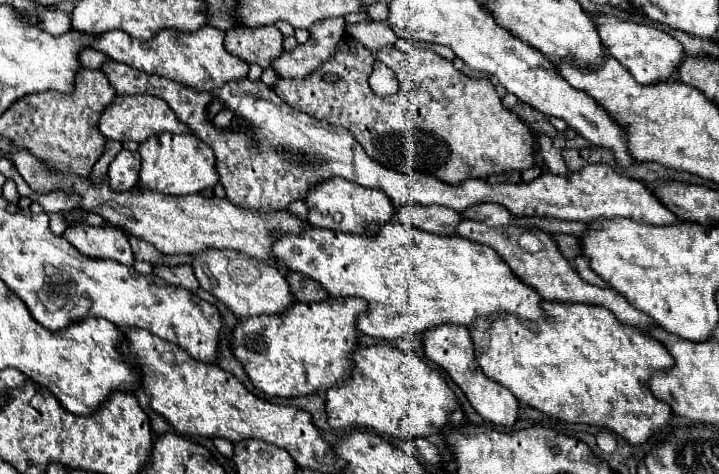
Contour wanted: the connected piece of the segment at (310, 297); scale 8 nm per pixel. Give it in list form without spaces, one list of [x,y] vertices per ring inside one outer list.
[[[301,282],[299,292],[293,294],[299,302],[323,302],[327,300],[327,292],[317,282]]]

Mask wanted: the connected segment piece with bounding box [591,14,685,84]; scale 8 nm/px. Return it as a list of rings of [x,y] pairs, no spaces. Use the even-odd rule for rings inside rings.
[[[597,14],[591,18],[597,34],[601,38],[601,44],[605,44],[607,52],[615,56],[633,76],[639,84],[653,84],[669,78],[677,78],[677,62],[683,60],[683,46],[669,36],[663,30],[657,30],[653,26],[643,26],[635,22],[625,22],[611,14]]]

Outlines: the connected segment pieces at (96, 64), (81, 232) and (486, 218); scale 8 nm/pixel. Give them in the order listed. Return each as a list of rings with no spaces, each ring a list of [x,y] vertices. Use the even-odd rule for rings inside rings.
[[[85,48],[85,50],[81,50],[81,52],[77,54],[77,60],[81,60],[81,64],[83,64],[85,68],[101,68],[101,64],[103,64],[105,60],[109,60],[109,58],[107,58],[105,54],[97,52],[97,50]]]
[[[73,224],[63,232],[63,238],[69,240],[81,254],[91,258],[109,258],[125,266],[133,266],[133,252],[127,236],[111,226],[89,226]]]
[[[477,204],[473,208],[467,208],[465,212],[459,212],[463,218],[471,218],[477,222],[485,222],[489,226],[505,226],[511,222],[511,214],[509,210],[505,210],[505,206],[501,204]]]

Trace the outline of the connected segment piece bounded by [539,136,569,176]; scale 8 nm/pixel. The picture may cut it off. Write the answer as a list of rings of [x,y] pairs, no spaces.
[[[539,136],[539,140],[541,140],[541,146],[543,146],[543,154],[541,156],[543,156],[543,164],[547,166],[547,170],[565,176],[569,170],[567,170],[563,158],[561,158],[561,152],[553,148],[553,144],[551,144],[553,140],[549,136]]]

